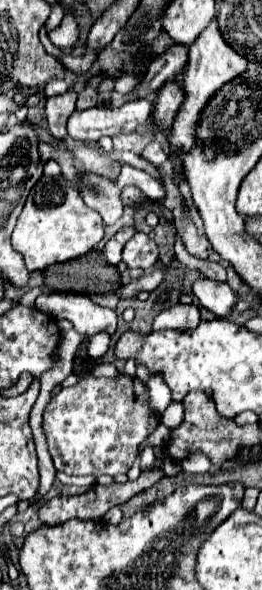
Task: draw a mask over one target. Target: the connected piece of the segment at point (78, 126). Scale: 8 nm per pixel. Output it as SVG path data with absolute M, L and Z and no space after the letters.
M148 98L128 102L120 108L88 108L74 112L68 120L68 134L78 142L98 142L102 136L116 136L120 132L134 132L152 116L152 102Z

